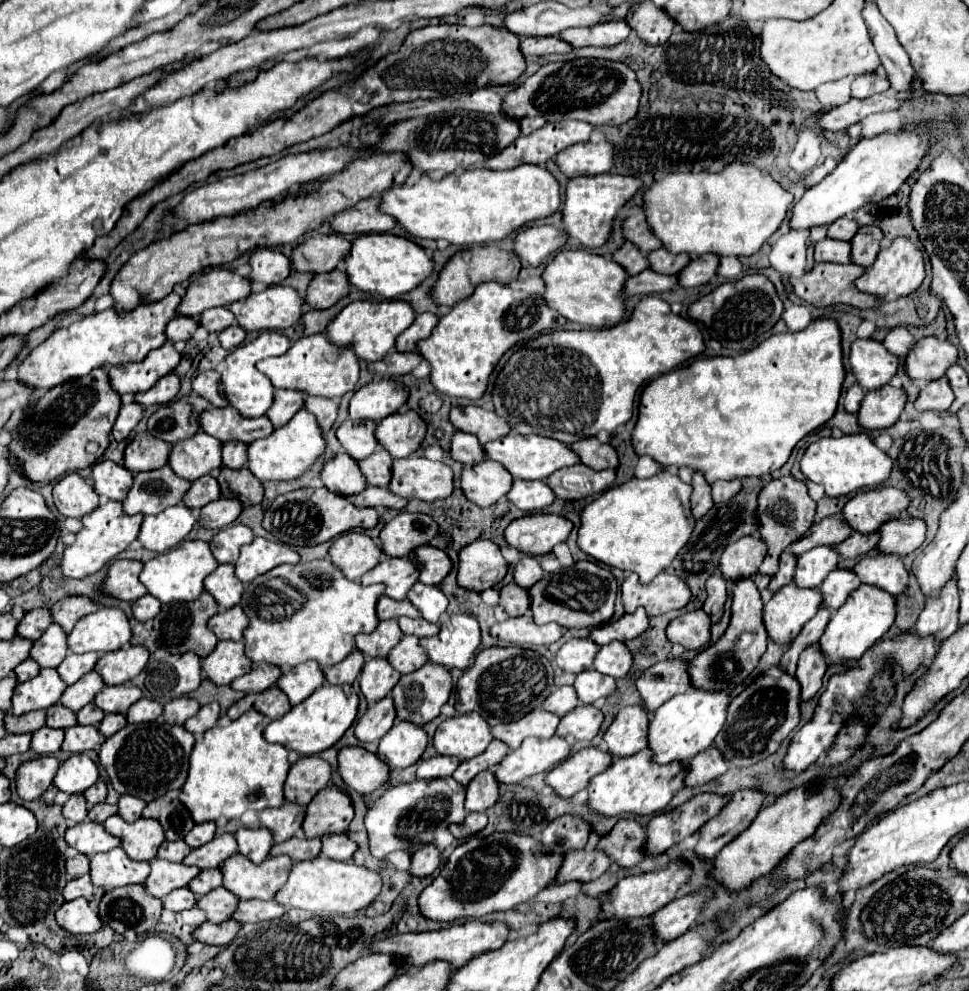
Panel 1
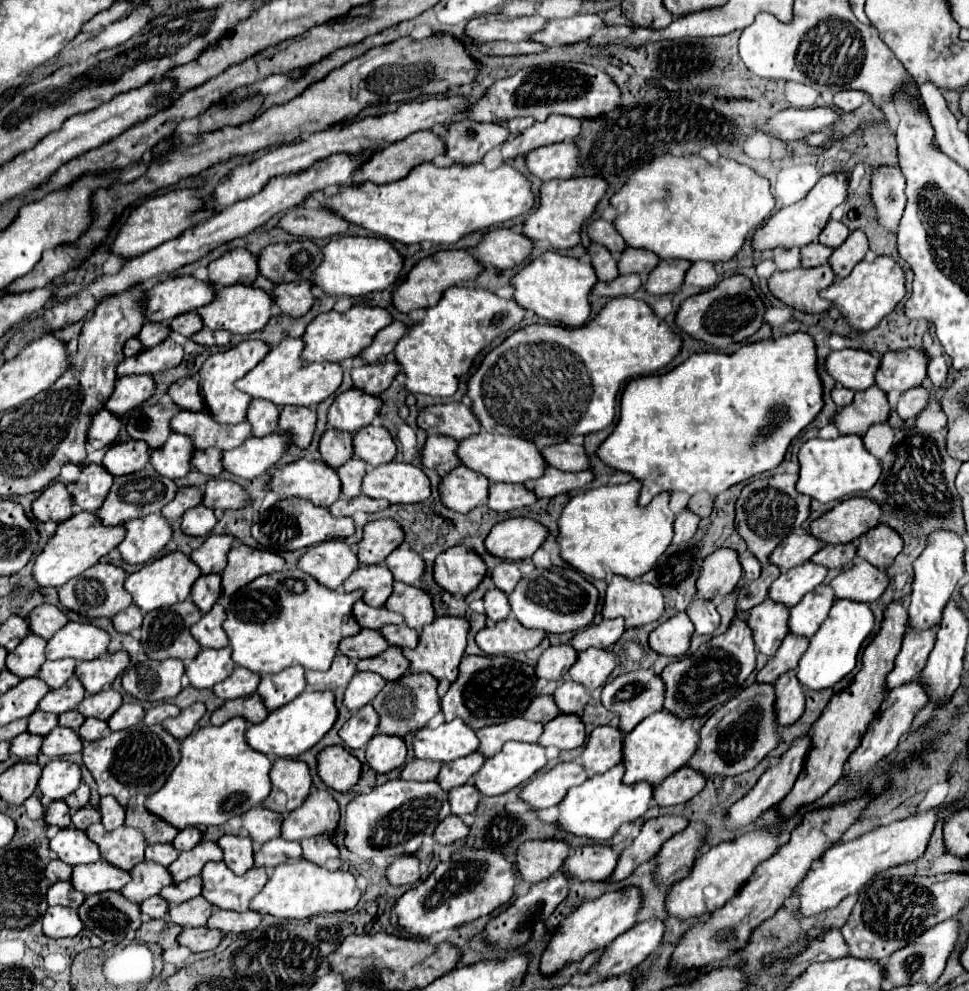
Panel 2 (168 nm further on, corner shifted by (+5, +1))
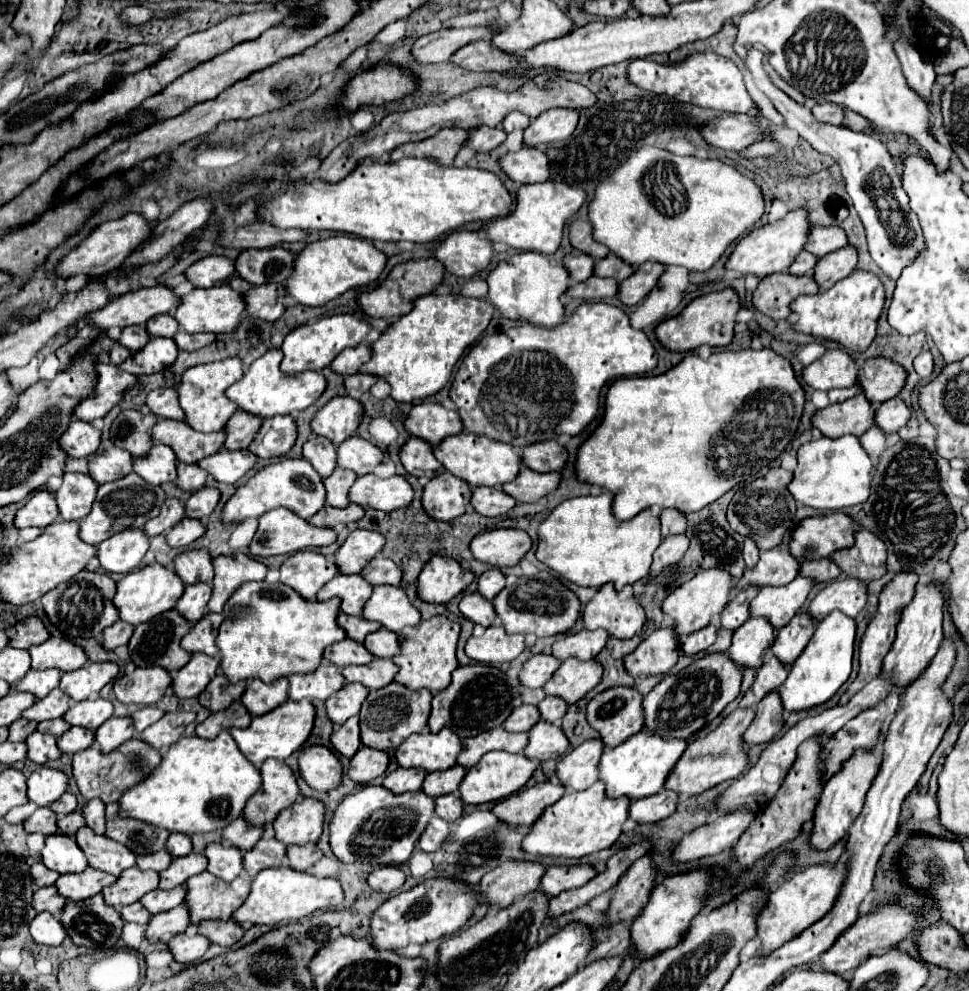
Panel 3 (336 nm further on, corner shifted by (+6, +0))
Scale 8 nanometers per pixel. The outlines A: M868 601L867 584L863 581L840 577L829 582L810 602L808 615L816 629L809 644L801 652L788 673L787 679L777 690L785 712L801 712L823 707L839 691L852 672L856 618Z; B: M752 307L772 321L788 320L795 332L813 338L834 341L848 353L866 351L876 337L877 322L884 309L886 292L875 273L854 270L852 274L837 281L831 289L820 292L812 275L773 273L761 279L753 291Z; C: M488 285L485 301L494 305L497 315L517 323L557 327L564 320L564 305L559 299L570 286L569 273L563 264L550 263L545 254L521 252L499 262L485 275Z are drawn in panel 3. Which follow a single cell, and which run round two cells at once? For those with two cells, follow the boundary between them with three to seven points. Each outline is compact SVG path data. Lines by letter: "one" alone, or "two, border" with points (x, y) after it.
A: two, border (853, 618), (835, 609), (815, 625)
B: two, border (819, 292), (797, 296), (788, 305), (790, 310), (788, 319)
C: one

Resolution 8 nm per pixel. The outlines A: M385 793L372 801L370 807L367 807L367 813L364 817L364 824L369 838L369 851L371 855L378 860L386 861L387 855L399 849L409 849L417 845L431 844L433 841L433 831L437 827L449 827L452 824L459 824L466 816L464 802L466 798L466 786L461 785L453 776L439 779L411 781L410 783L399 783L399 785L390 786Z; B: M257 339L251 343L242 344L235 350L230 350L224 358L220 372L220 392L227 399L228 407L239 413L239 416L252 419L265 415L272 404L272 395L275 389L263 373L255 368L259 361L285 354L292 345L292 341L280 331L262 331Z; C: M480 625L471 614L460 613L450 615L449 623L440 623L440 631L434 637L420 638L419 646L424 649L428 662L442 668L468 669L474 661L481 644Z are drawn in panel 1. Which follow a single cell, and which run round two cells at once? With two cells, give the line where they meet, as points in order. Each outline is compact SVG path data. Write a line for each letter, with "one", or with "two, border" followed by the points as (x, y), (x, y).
A: one
B: one
C: one

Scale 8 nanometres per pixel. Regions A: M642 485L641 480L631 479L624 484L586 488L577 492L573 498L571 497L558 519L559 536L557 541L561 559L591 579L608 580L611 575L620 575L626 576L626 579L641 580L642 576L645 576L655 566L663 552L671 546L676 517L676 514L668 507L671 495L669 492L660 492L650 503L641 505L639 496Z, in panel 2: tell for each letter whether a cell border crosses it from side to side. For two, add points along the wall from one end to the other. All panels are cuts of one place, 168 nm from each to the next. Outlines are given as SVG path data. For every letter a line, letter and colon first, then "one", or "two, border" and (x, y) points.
A: one

